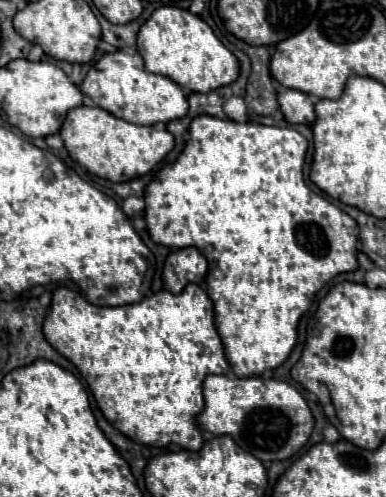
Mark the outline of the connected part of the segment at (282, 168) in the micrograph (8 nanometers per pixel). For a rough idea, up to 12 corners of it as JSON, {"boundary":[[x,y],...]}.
{"boundary":[[191,122],[145,188],[235,376],[279,368],[359,226],[293,128]]}

